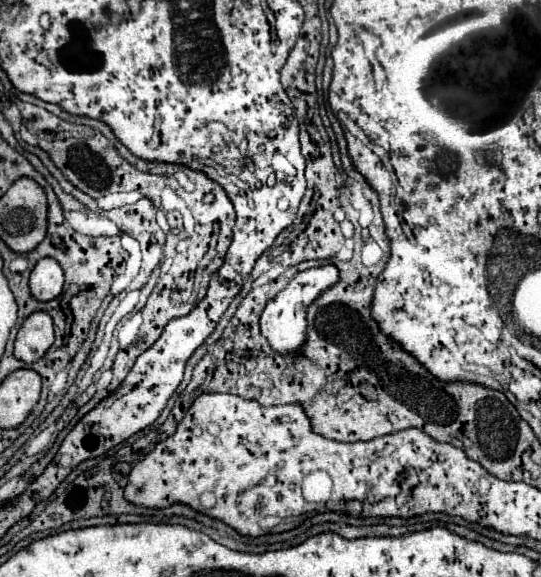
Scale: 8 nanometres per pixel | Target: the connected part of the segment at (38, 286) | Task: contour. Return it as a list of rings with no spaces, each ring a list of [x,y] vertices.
[[[50,258],[38,260],[34,270],[30,272],[28,286],[30,286],[30,294],[40,302],[48,302],[60,296],[64,286],[64,272],[60,264]]]

